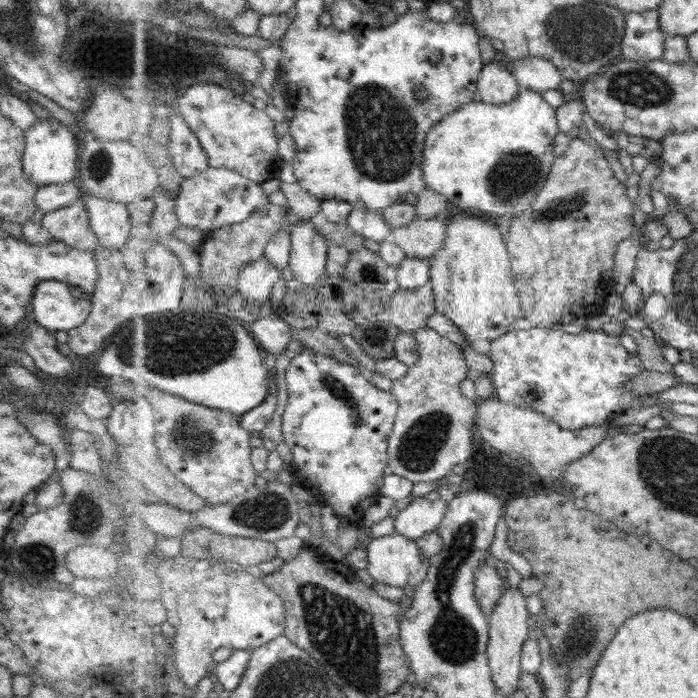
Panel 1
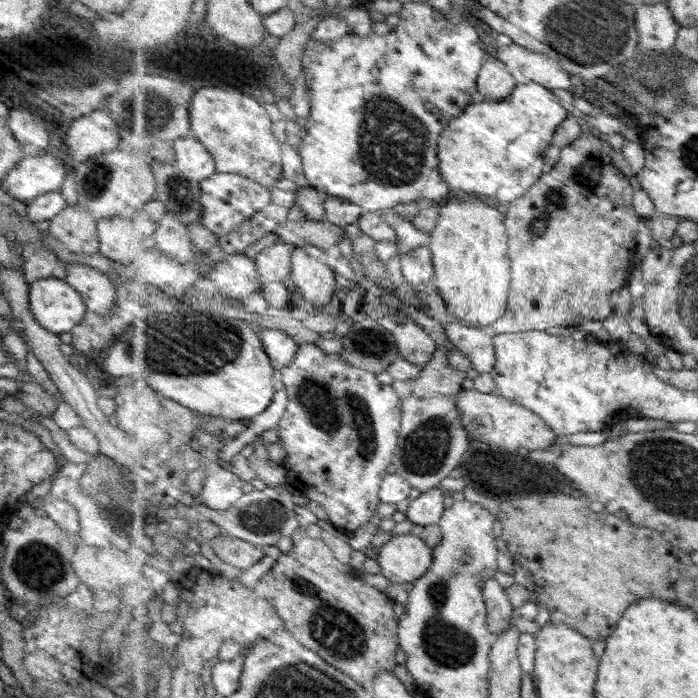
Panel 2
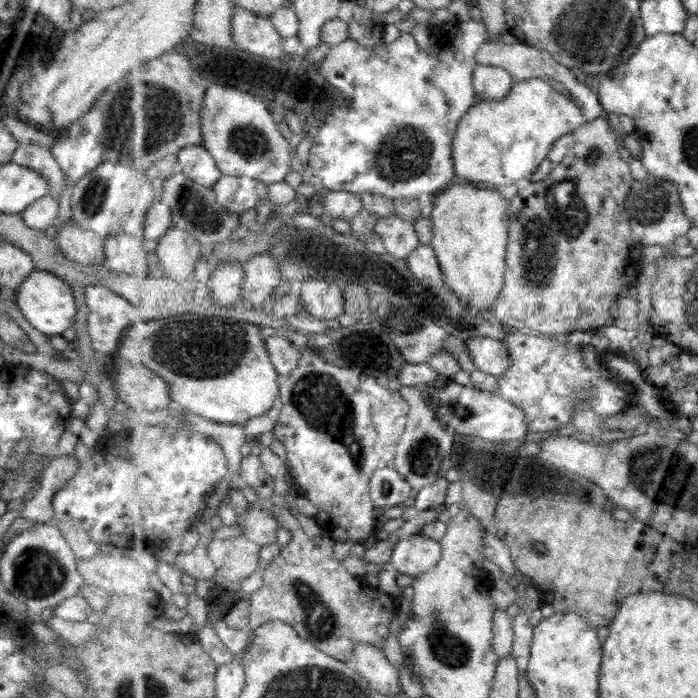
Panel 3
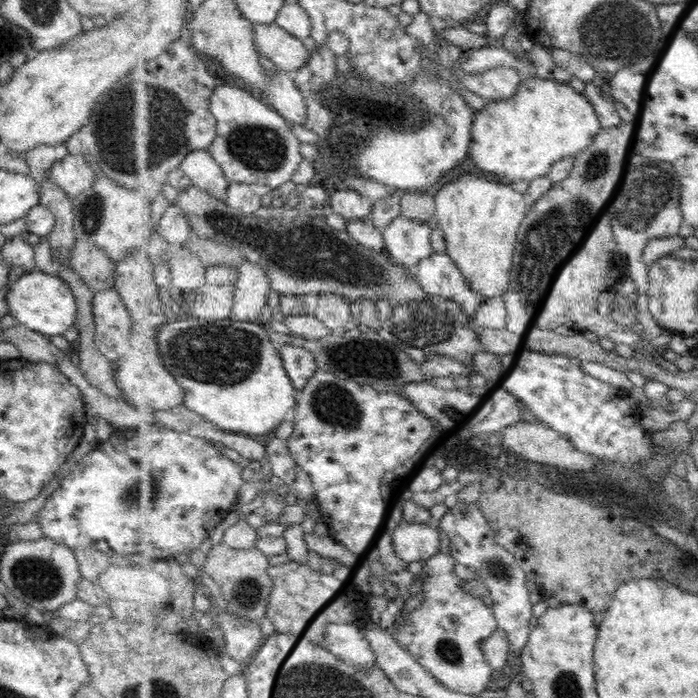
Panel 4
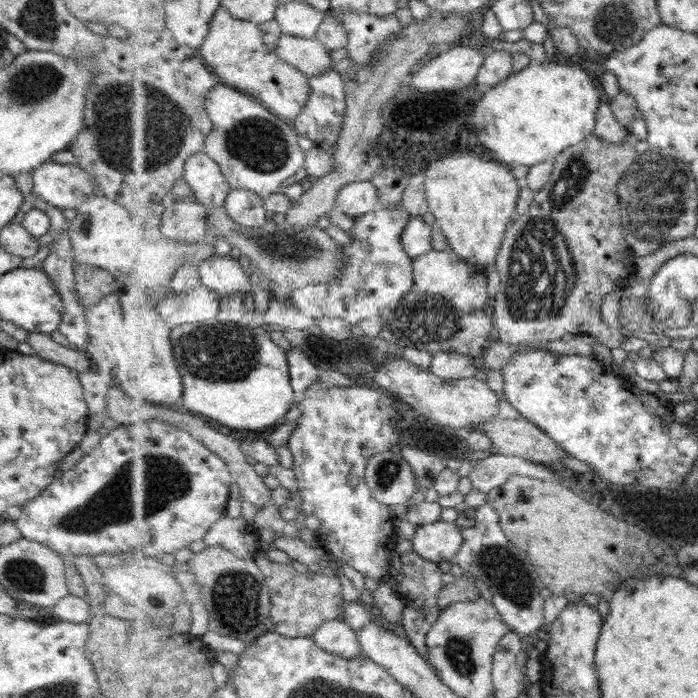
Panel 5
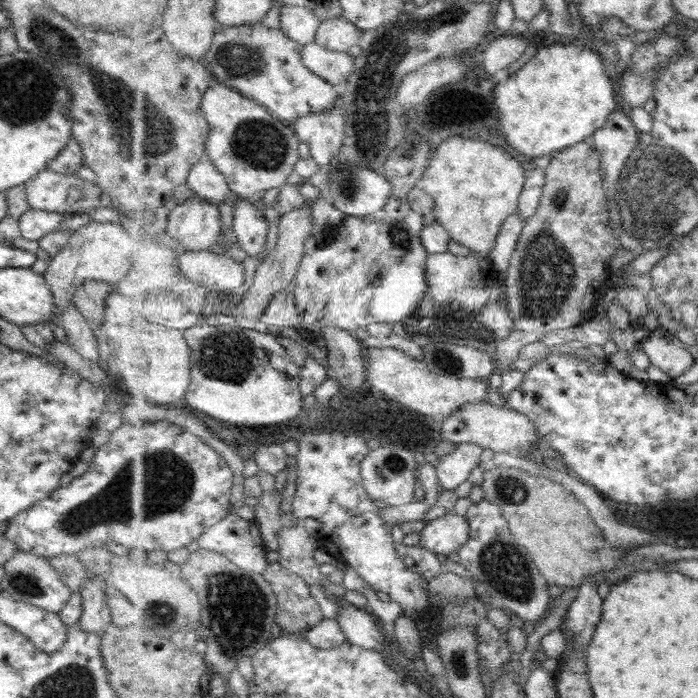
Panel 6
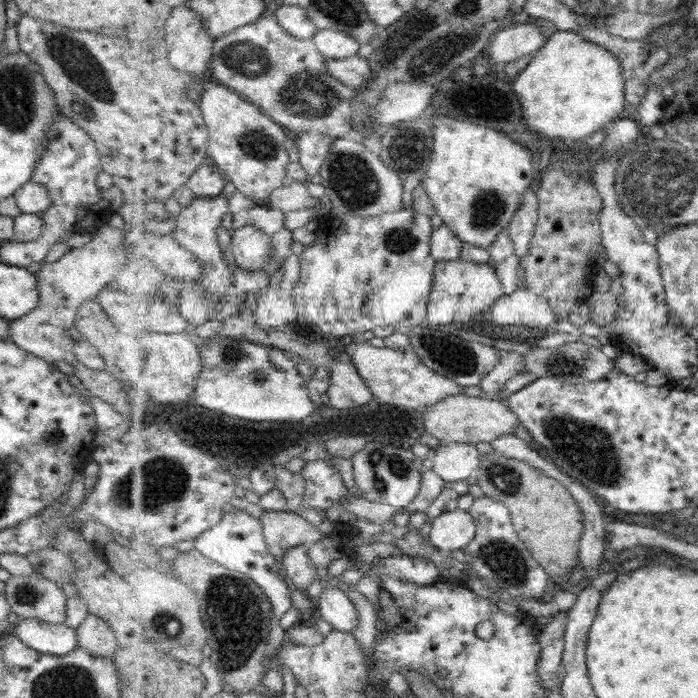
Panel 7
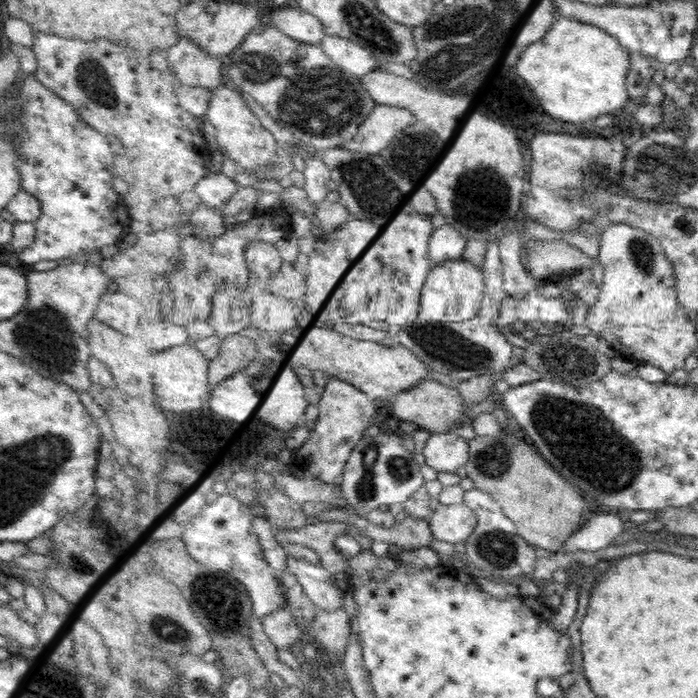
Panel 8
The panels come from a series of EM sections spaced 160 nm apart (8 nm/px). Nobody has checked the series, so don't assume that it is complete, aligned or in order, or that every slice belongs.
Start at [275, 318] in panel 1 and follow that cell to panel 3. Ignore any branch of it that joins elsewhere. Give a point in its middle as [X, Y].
[286, 356]

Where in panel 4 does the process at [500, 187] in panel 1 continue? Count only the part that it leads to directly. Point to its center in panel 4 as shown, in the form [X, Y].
[518, 139]

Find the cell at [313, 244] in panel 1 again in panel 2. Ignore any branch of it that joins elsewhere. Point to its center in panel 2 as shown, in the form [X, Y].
[311, 271]

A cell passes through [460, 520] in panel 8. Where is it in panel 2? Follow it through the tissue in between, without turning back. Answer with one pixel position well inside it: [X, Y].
[406, 558]

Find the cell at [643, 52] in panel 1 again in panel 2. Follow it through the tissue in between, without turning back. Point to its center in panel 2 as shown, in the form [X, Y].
[658, 31]

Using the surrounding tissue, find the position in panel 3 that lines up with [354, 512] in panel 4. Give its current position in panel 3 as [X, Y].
[341, 504]

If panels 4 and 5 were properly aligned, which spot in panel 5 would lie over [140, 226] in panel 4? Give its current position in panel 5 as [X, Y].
[137, 224]

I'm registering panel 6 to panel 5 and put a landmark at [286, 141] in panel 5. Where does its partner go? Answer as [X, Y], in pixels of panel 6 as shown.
[286, 141]

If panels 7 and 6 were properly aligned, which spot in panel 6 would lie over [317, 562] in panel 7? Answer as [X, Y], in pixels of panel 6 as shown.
[317, 562]

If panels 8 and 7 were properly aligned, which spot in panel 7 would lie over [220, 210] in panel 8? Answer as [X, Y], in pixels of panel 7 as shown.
[213, 205]

